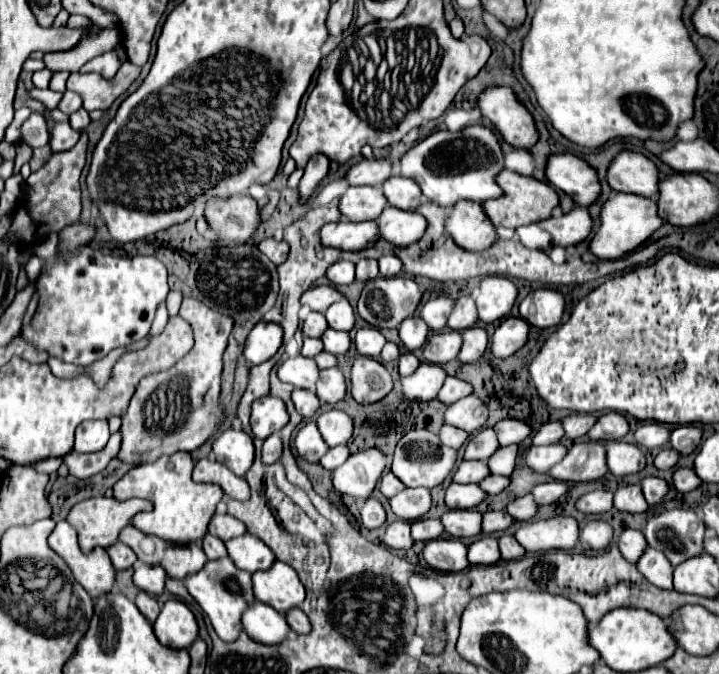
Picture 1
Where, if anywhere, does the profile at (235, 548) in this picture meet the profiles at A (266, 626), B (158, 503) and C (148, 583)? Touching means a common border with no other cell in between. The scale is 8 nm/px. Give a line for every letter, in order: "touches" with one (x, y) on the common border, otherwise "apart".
A: apart
B: apart
C: apart

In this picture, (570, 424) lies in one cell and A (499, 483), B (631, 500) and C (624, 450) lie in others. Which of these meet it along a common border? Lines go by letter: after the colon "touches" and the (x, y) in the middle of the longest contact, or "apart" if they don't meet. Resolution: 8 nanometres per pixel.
A: apart
B: apart
C: apart

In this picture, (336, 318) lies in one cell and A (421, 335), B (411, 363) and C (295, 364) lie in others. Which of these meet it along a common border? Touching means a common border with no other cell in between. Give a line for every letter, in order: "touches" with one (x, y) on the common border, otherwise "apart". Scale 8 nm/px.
A: apart
B: apart
C: apart

